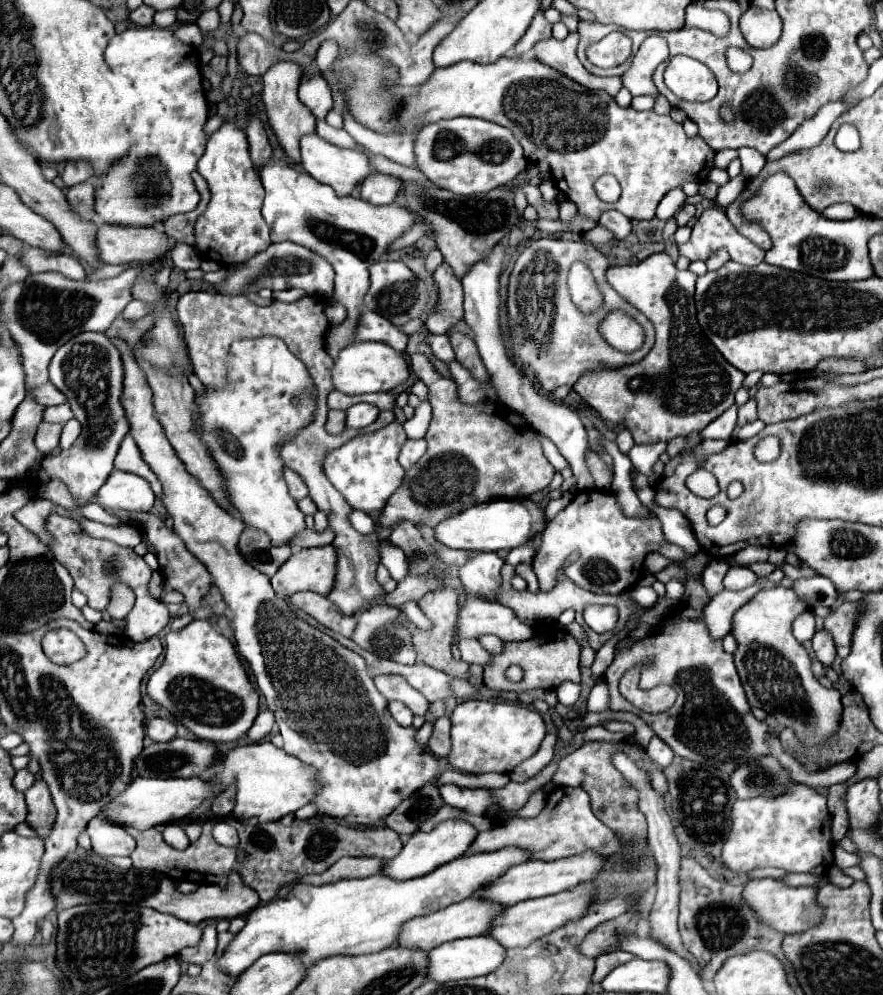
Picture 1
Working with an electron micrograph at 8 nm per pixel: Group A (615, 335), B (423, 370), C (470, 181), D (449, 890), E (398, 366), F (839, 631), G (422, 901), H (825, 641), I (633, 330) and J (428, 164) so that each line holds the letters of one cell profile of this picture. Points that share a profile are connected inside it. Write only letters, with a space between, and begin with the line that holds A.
A I
B
C J
D G
E
F
H

